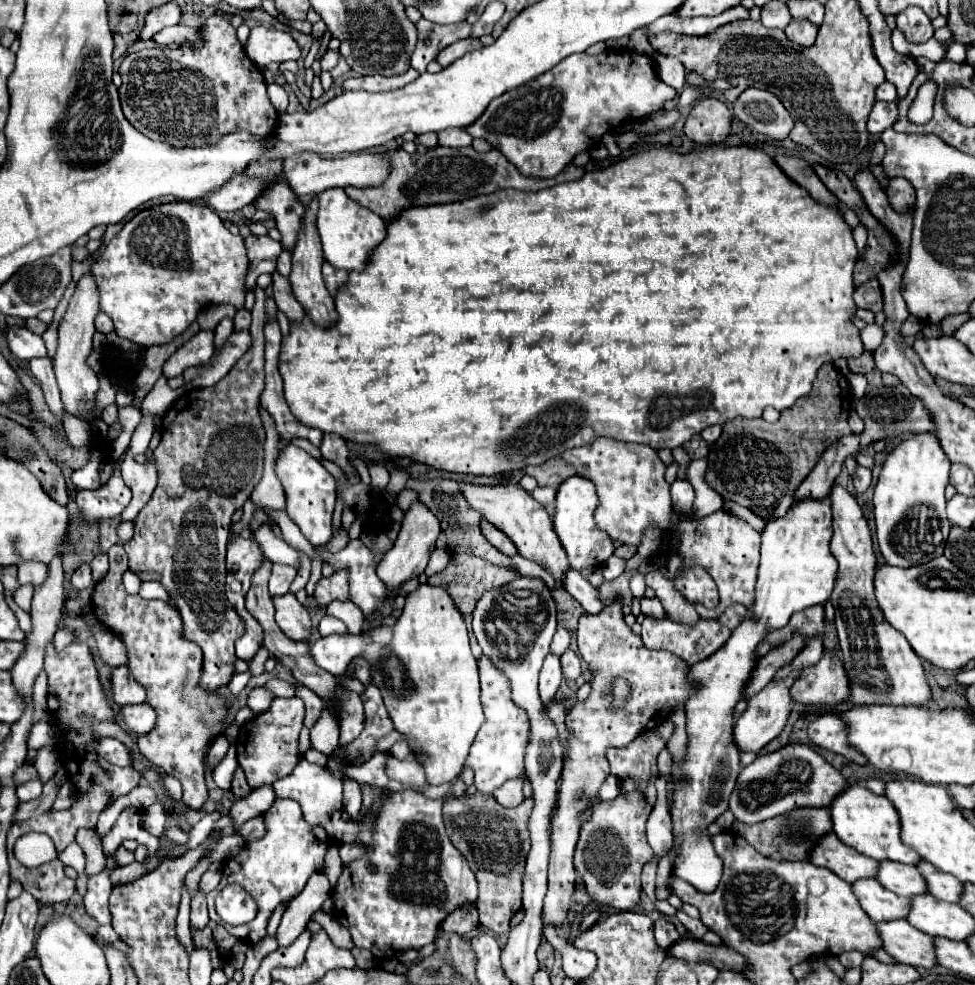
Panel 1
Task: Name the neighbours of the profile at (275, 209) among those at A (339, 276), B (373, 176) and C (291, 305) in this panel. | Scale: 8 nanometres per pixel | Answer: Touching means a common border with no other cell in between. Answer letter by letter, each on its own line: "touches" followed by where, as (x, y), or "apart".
A: apart
B: touches (290, 189)
C: apart

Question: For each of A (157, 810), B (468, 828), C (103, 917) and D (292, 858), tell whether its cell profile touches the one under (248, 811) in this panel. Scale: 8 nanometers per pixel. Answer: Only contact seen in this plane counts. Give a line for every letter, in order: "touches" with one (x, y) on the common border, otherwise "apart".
A: apart
B: apart
C: apart
D: touches (270, 806)

